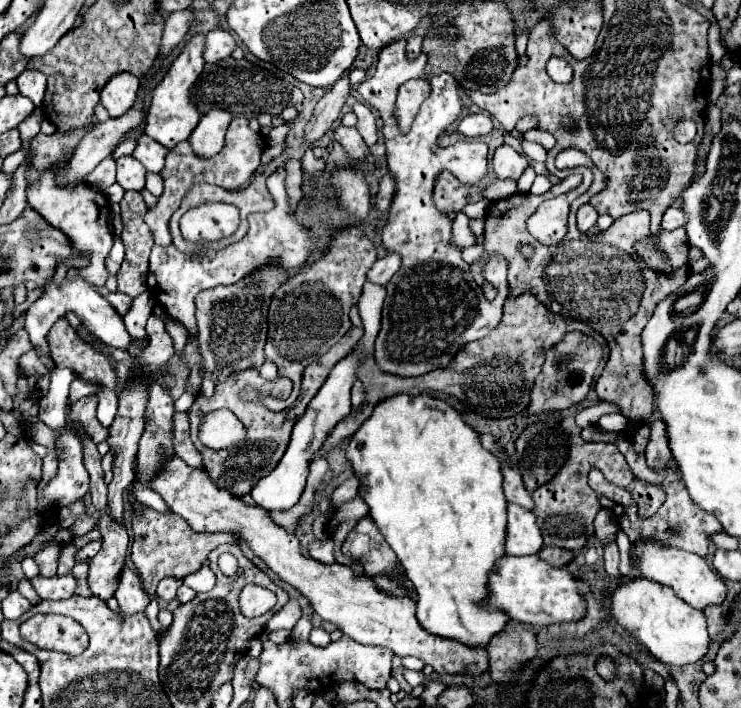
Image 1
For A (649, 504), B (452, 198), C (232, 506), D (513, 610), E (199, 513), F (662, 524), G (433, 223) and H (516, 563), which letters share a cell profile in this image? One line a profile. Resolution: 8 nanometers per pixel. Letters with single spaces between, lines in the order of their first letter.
A
B
C E
D H
F
G

